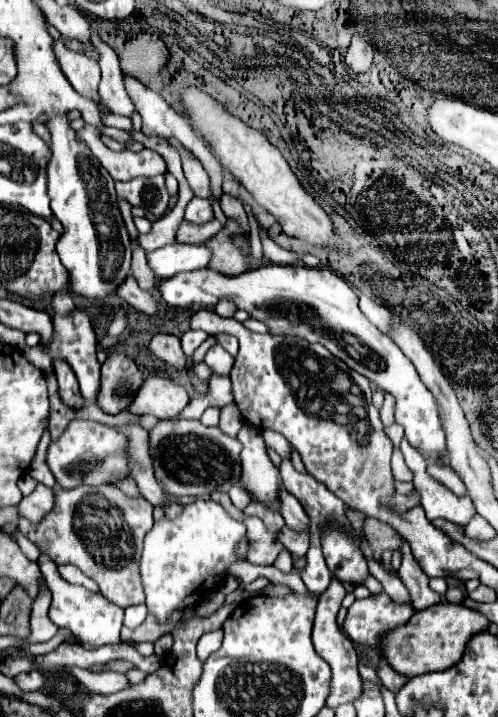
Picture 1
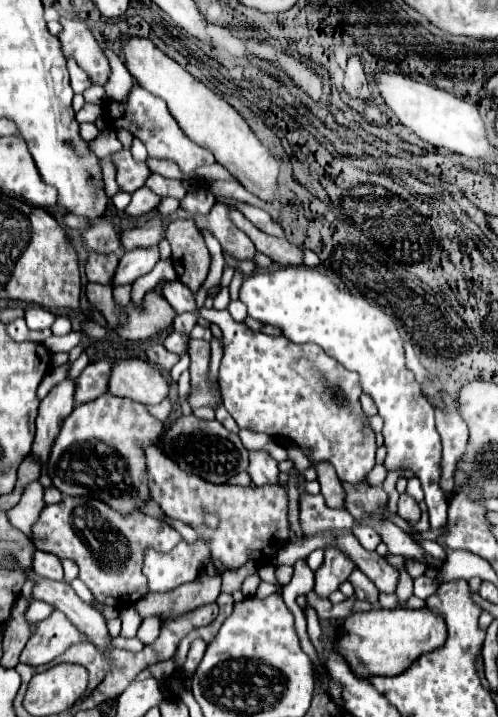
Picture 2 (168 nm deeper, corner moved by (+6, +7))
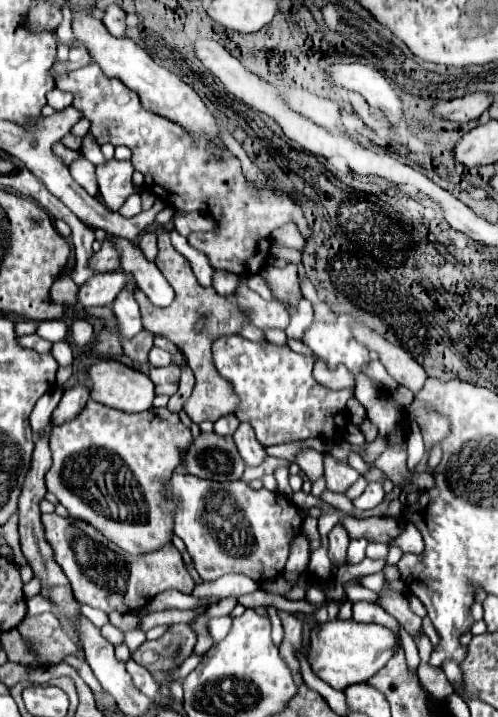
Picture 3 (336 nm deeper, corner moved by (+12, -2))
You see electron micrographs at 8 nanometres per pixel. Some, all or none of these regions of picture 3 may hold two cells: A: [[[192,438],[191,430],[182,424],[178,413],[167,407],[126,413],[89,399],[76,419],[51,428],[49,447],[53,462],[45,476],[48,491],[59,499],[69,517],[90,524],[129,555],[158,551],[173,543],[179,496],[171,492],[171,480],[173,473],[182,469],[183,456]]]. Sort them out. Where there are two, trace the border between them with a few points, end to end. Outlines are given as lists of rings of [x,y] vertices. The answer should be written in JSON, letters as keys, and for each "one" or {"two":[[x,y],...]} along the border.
{"A":"one"}

